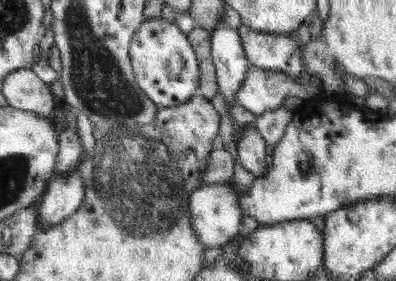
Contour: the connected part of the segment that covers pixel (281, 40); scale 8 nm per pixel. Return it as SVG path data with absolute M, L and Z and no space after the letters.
M243 24L236 31L240 33L251 66L283 70L291 76L299 76L305 70L299 48L301 42L278 33L254 31Z

